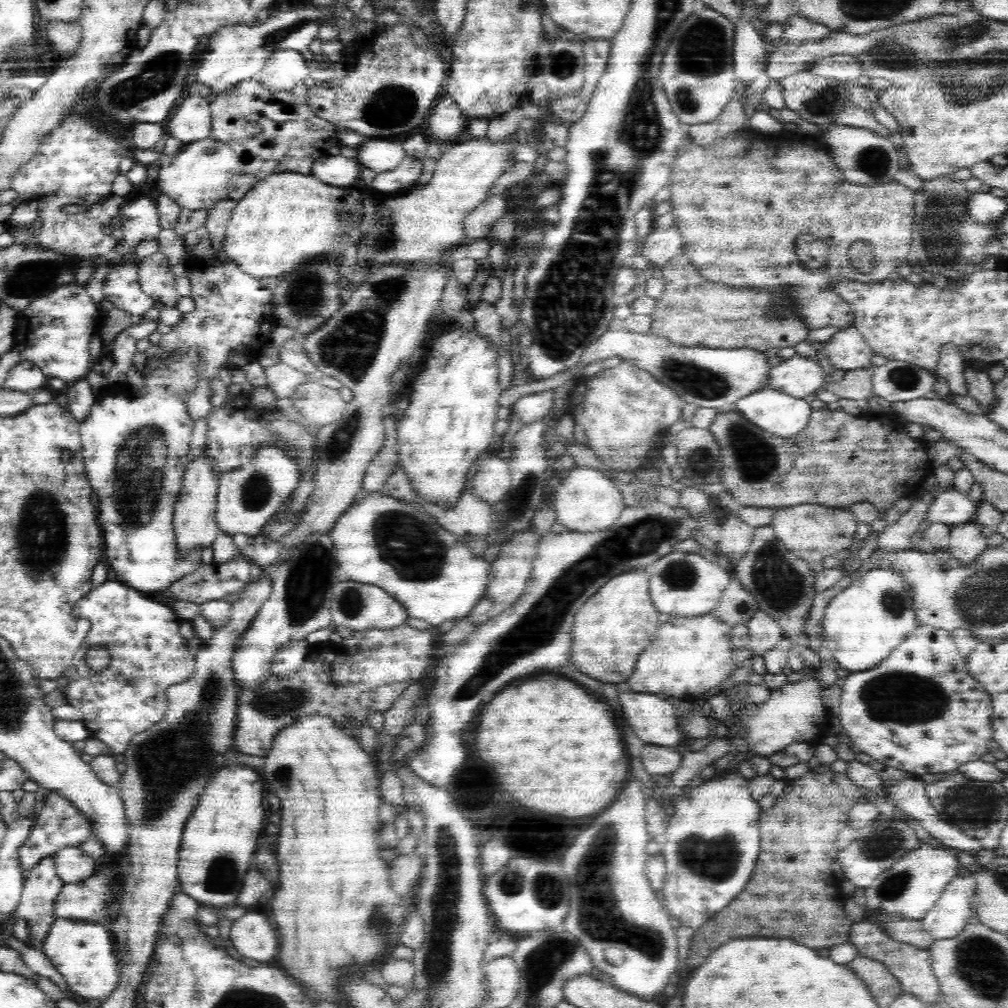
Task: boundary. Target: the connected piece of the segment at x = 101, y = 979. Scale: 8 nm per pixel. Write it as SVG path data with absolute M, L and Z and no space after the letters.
M56 918L50 930L43 940L43 951L52 961L52 964L61 972L66 979L68 992L76 998L96 999L97 1003L117 990L120 980L121 965L117 961L115 951L115 937L111 934L108 926L92 921L81 921L78 919Z

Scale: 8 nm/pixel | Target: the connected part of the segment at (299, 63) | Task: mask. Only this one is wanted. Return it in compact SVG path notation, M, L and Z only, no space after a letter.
M296 50L274 52L260 74L260 82L264 82L269 90L290 91L290 88L308 76L308 66L304 59Z

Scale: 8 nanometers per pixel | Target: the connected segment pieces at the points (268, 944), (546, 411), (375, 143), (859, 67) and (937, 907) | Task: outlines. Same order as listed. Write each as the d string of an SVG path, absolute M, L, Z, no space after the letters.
M246 912L232 921L230 937L241 956L260 962L277 958L279 939L268 921L268 912Z
M554 390L538 391L520 397L510 408L524 425L551 415Z
M372 140L372 142L362 144L358 162L362 168L370 168L374 172L381 173L396 168L404 156L406 156L406 151L400 141Z
M836 54L818 59L810 66L811 74L832 78L842 83L855 83L857 79L865 75L863 62L856 56L848 54Z
M976 875L957 876L944 888L938 902L921 918L923 927L935 940L960 934L972 922L972 899Z

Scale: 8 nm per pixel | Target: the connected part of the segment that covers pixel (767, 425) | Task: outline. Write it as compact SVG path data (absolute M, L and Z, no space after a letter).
M770 387L743 396L734 408L756 426L787 439L807 427L813 411L803 398Z

